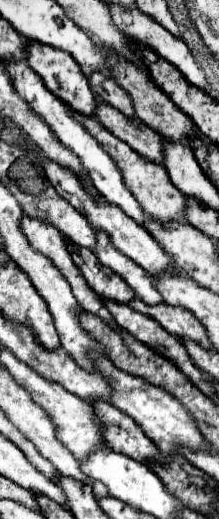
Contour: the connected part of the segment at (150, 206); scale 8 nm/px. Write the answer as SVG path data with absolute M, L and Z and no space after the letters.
M73 112L73 118L77 118L77 122L81 122L81 126L85 130L89 130L89 134L99 142L99 146L115 160L117 168L123 174L123 182L125 186L131 190L131 194L135 196L135 200L141 204L141 208L145 210L145 214L149 214L155 220L161 222L169 222L169 220L183 220L183 210L185 210L185 196L173 186L173 182L169 180L167 170L161 164L149 162L145 158L141 158L135 150L131 150L125 142L121 142L119 138L115 138L113 134L109 134L109 130L105 130L95 118L89 118L85 114L77 114Z

